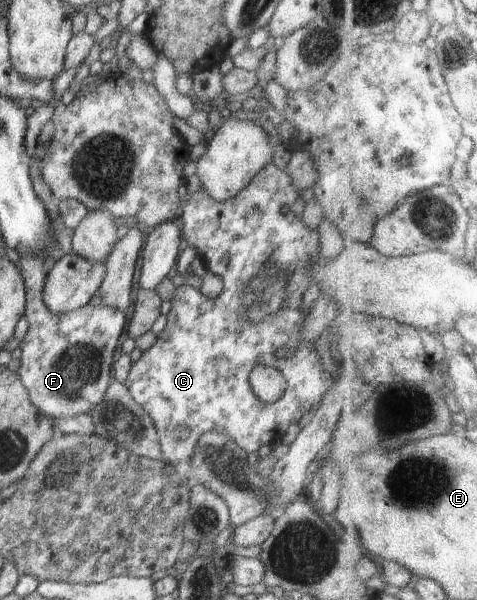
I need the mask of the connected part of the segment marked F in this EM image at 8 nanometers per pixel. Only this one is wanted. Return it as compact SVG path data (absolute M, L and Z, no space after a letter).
M42 246L44 252L40 254L20 254L21 275L25 282L26 306L24 318L28 323L28 330L24 340L20 340L18 346L22 353L20 354L19 375L22 384L29 392L30 400L38 410L46 416L56 418L72 418L80 414L89 413L90 410L103 401L105 392L112 382L110 370L112 370L112 358L114 350L118 346L118 338L124 330L126 324L126 315L110 306L86 305L78 310L64 312L64 314L52 314L42 300L42 290L46 284L46 276L50 266L52 266L50 256L50 246Z

